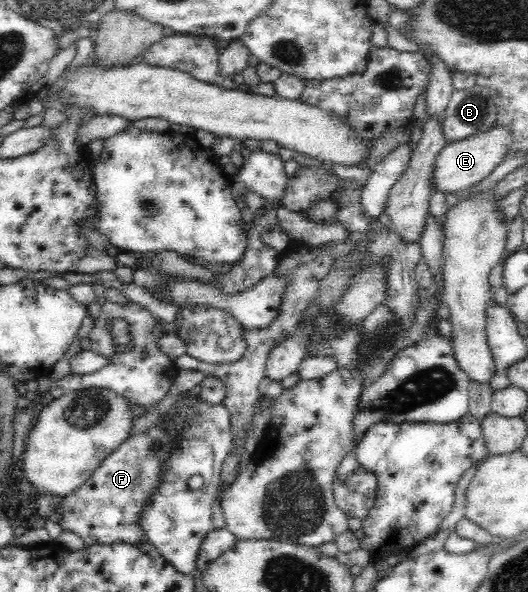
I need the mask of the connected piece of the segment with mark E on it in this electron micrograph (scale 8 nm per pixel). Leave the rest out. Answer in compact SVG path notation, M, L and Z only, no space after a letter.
M493 125L487 131L481 131L481 133L473 133L463 140L457 140L447 145L438 153L436 160L432 165L432 187L431 191L437 190L441 194L459 194L461 191L467 191L467 189L475 186L481 182L482 179L488 177L488 175L499 165L506 156L506 151L512 142L512 132L505 127L499 127Z

